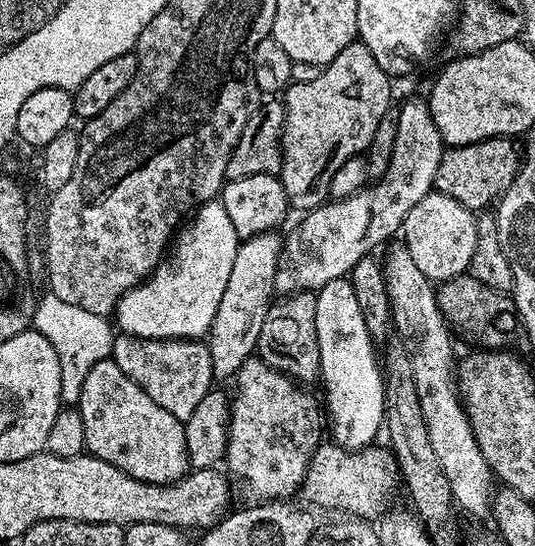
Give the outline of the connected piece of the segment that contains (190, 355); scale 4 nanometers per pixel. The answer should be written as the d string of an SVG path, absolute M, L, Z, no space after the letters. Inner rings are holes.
M119 333L114 340L112 361L160 408L172 412L172 416L185 420L206 393L215 385L214 369L210 347L202 340L184 338L134 338L130 334Z

